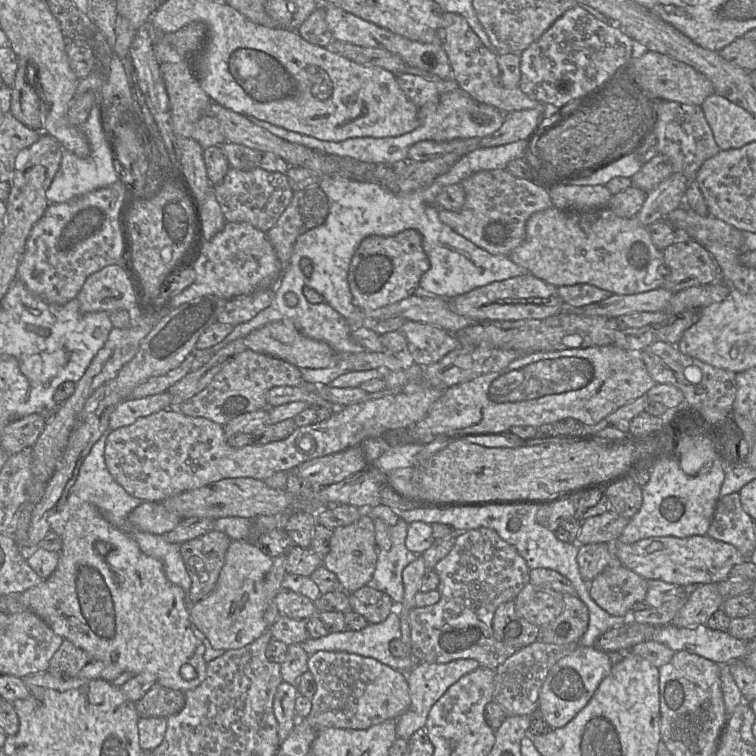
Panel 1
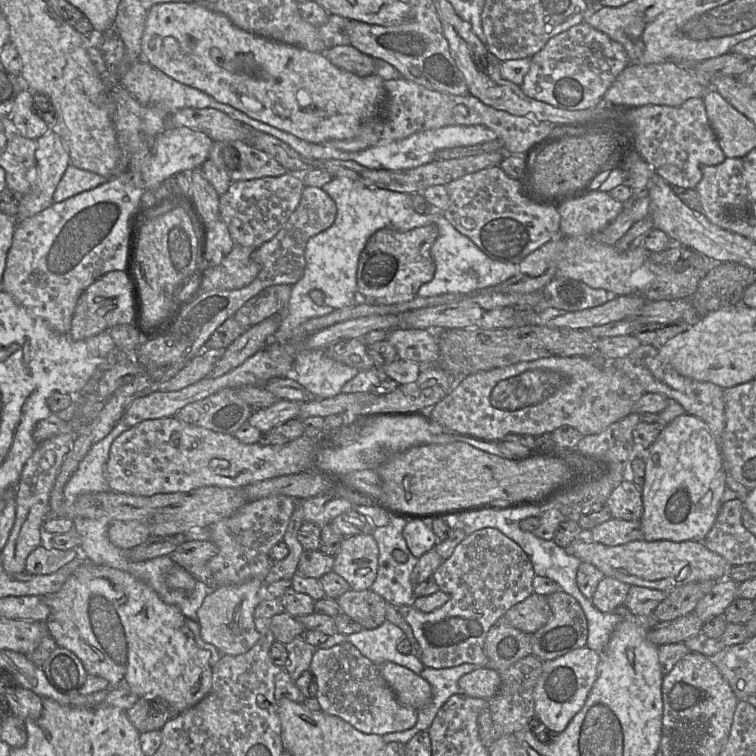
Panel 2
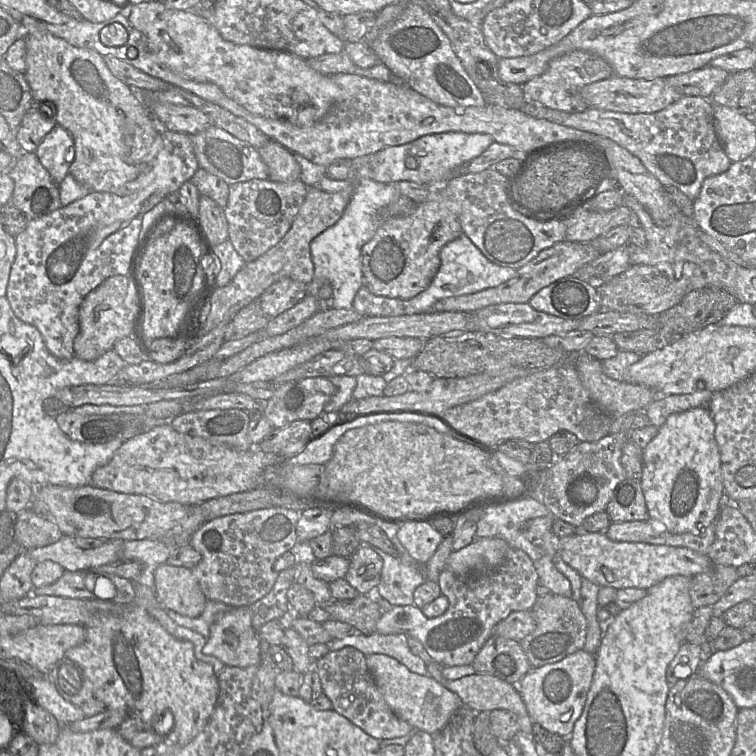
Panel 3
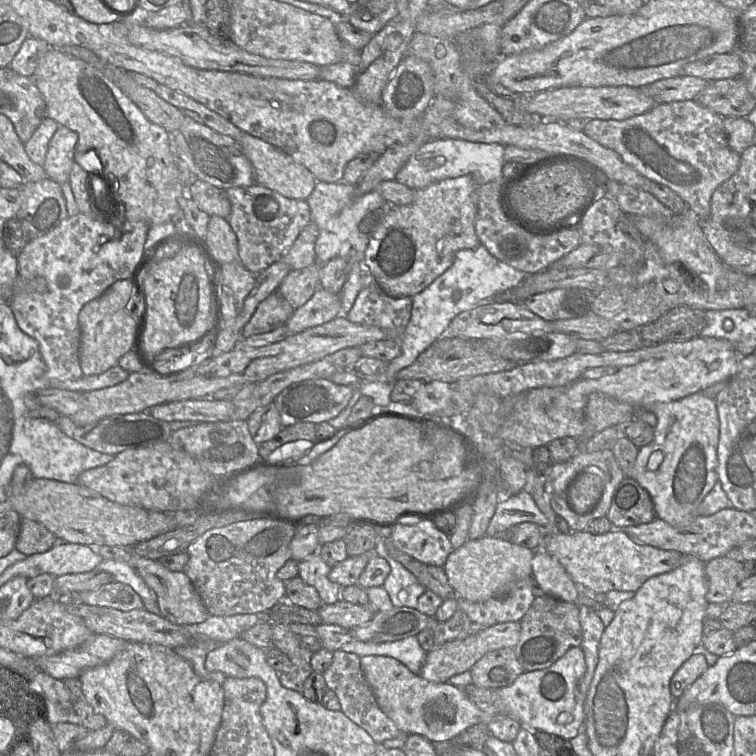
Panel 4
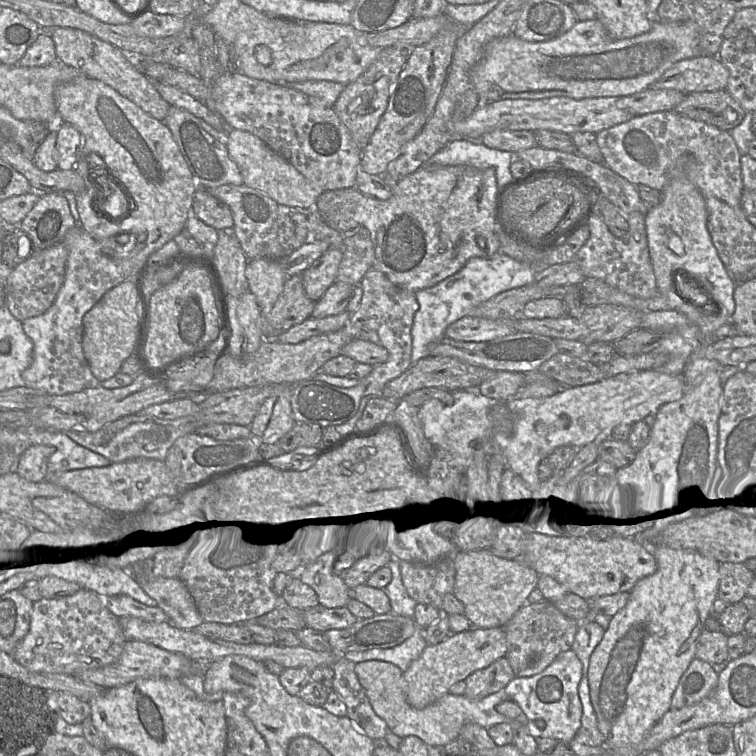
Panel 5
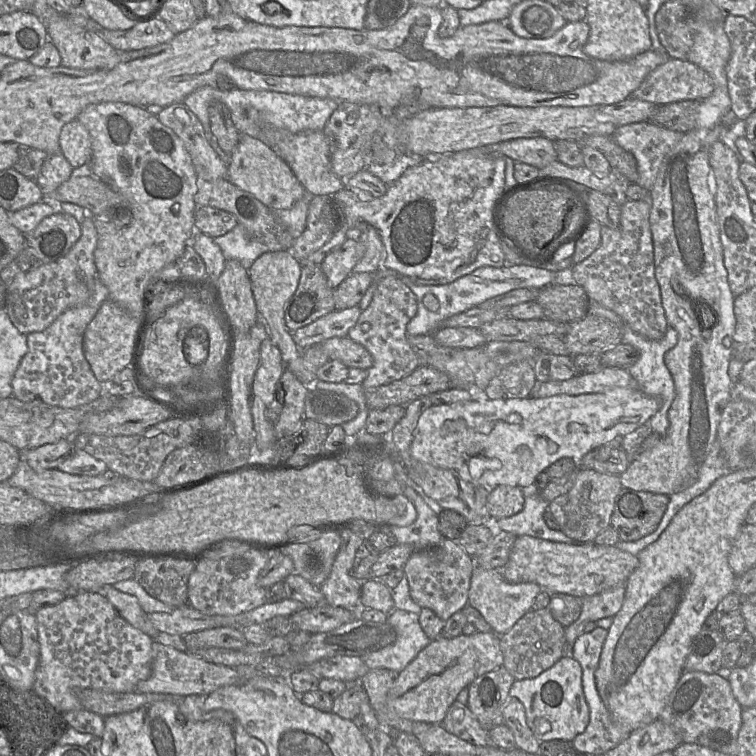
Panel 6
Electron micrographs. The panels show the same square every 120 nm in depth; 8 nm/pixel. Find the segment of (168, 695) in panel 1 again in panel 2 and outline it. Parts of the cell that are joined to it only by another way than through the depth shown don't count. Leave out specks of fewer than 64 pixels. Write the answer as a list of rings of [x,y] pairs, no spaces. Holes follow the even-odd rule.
[[[139,698],[126,713],[140,733],[161,730],[165,721],[176,715],[166,702],[144,698]]]

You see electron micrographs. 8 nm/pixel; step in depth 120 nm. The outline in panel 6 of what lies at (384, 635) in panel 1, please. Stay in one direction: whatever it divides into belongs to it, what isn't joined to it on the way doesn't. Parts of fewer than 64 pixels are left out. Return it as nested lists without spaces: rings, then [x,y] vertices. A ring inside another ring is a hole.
[[[394,608],[388,614],[387,622],[396,631],[397,637],[395,642],[360,658],[369,667],[369,669],[385,668],[399,674],[421,650],[429,645],[431,640],[422,630],[419,623],[419,615],[415,613]]]

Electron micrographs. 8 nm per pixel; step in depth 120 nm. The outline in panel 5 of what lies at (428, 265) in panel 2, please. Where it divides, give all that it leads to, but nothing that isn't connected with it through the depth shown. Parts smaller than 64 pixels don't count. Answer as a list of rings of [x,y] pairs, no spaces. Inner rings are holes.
[[[424,165],[393,183],[392,196],[387,200],[364,195],[353,187],[322,192],[315,207],[328,226],[344,235],[366,228],[375,249],[372,268],[384,273],[396,286],[415,293],[455,274],[469,259],[490,258],[499,251],[494,216],[499,193],[494,168],[480,170],[471,166]]]

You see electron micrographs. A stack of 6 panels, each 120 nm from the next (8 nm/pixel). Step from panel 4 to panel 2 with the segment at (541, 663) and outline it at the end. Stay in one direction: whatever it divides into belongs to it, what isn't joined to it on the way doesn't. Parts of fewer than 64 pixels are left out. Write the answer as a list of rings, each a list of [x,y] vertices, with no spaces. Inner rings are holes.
[[[563,590],[546,596],[551,608],[547,623],[532,634],[532,654],[543,661],[550,661],[566,653],[586,646],[588,625],[585,613],[578,601]]]

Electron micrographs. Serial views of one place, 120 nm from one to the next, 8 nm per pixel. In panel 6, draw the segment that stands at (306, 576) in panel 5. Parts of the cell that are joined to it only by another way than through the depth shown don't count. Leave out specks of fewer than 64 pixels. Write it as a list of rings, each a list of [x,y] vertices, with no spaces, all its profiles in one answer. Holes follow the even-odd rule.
[[[338,529],[341,545],[335,557],[328,578],[321,584],[320,590],[328,604],[346,609],[360,607],[361,583],[351,576],[356,551],[363,537],[351,529]]]

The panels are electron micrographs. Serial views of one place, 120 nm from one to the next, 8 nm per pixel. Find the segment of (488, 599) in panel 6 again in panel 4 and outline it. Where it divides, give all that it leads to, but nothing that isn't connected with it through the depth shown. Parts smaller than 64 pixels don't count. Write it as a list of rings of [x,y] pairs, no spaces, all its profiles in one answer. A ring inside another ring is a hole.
[[[483,536],[468,540],[447,558],[443,569],[456,596],[479,602],[506,595],[513,585],[532,575],[534,551],[505,539]]]

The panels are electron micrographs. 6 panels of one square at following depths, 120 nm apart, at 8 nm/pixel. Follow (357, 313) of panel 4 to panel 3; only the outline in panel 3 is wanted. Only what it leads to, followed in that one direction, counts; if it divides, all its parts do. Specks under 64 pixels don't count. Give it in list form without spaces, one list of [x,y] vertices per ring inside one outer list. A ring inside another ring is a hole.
[[[363,284],[357,292],[353,309],[362,317],[394,317],[405,314],[405,300],[373,294]]]

